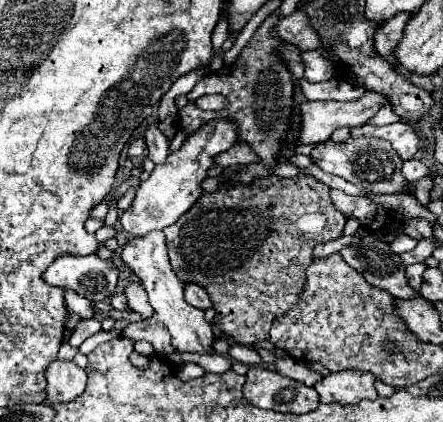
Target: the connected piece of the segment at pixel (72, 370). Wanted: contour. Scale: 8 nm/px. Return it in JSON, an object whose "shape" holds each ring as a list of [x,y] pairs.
{"shape":[[[53,361],[47,367],[47,401],[51,405],[75,401],[83,395],[87,375],[73,361]]]}

